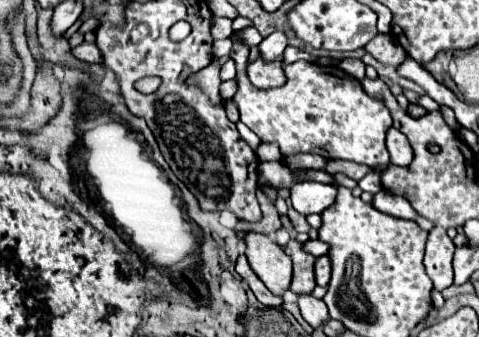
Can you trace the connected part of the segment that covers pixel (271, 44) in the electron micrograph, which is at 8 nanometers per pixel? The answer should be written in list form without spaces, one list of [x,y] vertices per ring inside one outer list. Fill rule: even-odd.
[[[273,31],[269,37],[265,37],[259,43],[259,51],[261,51],[263,59],[269,59],[269,61],[283,55],[285,47],[287,47],[287,35],[283,31]]]

